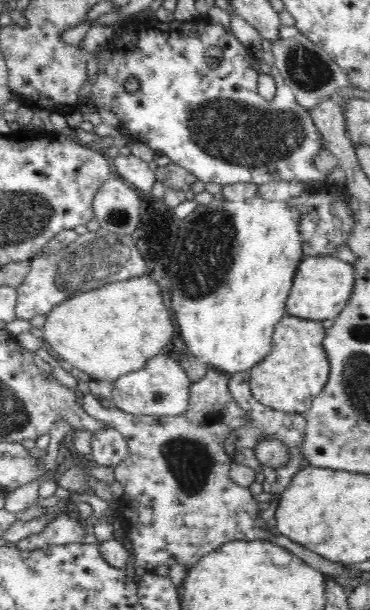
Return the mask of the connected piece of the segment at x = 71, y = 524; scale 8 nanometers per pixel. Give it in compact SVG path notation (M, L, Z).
M58 510L59 516L53 518L47 528L39 534L31 534L16 543L16 547L24 551L45 549L53 545L84 543L85 529L80 518L74 518Z

